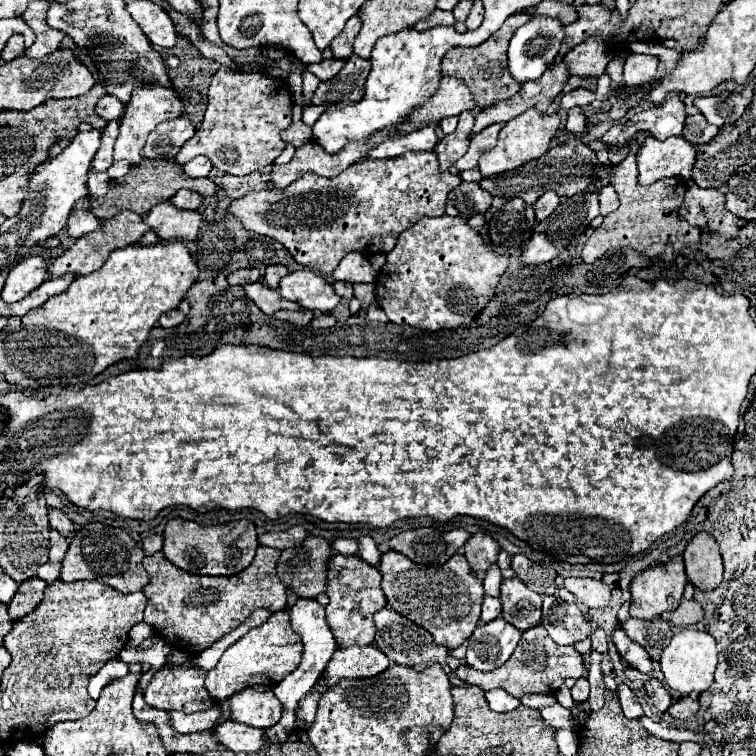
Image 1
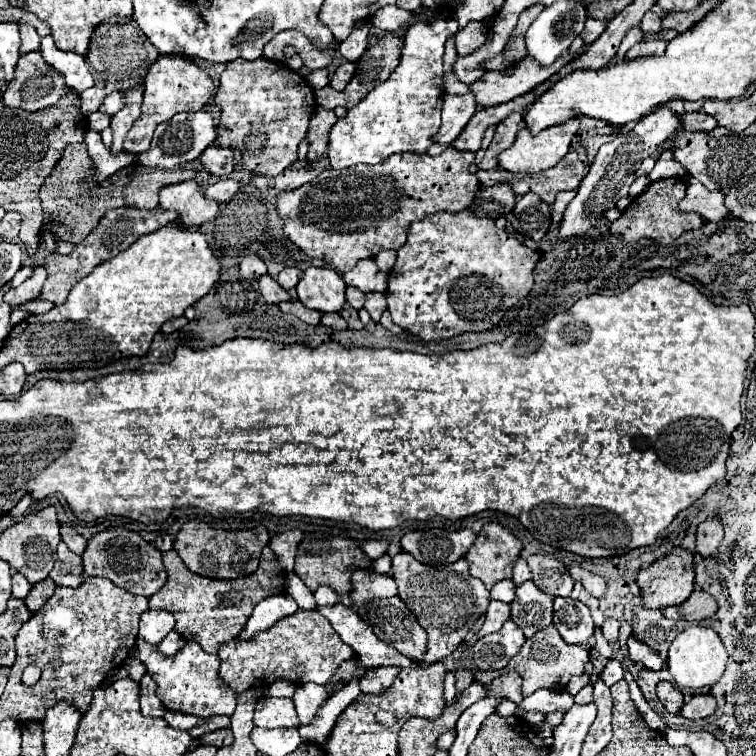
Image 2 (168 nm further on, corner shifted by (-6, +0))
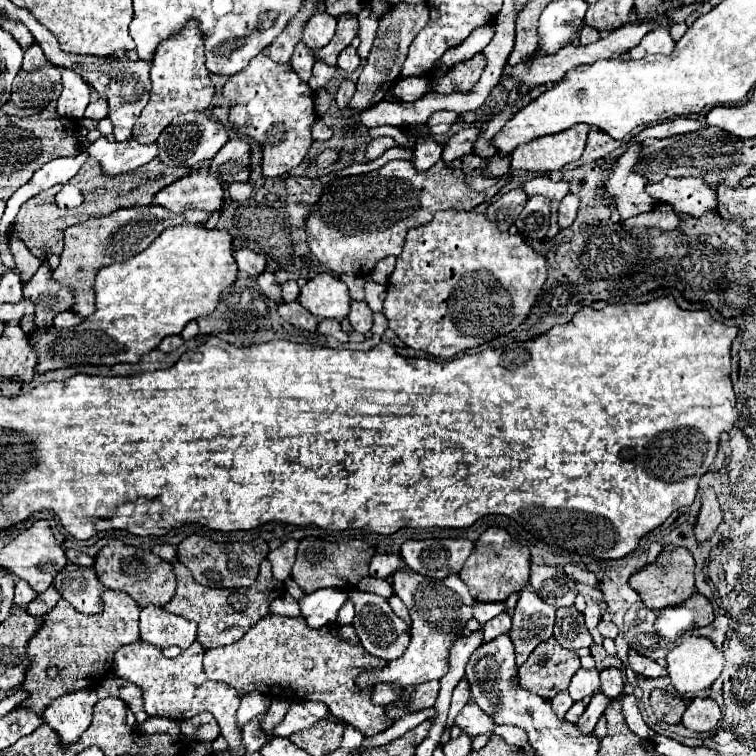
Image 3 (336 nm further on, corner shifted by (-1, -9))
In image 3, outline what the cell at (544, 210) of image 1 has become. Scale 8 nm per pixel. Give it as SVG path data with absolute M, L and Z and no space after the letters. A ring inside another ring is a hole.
M567 194L561 204L559 204L559 212L557 212L557 222L559 228L567 228L571 226L571 222L577 216L577 208L579 208L579 198L575 194Z

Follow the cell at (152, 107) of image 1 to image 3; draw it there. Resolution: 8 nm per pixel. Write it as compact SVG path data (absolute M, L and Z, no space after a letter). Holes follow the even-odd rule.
M189 22L187 28L183 28L179 34L171 36L169 40L165 40L157 46L149 76L151 76L149 104L143 108L143 112L137 118L135 128L133 128L133 136L141 144L153 144L157 140L157 136L161 134L161 130L165 126L169 126L169 122L175 116L185 114L185 112L207 110L211 106L215 88L213 88L213 82L205 68L203 36L197 30L195 22Z

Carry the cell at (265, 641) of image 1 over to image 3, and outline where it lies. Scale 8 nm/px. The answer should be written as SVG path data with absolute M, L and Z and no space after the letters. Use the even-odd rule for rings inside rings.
M265 616L261 622L251 626L241 640L207 650L203 668L209 680L233 686L239 696L261 692L273 700L319 700L327 704L337 720L349 722L353 728L363 732L363 736L373 736L389 728L385 708L371 704L369 690L359 690L353 680L365 668L385 666L385 660L365 654L359 644L339 640L337 632L337 624L313 630L301 616Z

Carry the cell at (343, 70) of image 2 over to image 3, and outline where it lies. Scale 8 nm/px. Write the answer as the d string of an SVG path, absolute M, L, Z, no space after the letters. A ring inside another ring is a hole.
M343 80L343 82L339 84L339 88L337 88L337 92L335 92L335 102L337 102L337 106L339 106L341 110L349 104L349 100L353 98L353 92L355 92L355 84L353 84L351 80Z

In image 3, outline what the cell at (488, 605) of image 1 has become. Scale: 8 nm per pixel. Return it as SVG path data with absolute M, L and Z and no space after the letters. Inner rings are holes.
M501 612L499 616L495 616L495 618L491 618L489 622L483 624L483 628L481 628L483 642L491 642L493 638L507 634L509 628L511 628L511 616L507 612Z

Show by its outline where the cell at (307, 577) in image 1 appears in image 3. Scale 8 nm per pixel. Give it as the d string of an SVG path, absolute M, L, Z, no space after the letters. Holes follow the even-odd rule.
M305 538L299 542L297 560L291 570L291 578L301 586L305 594L315 592L319 588L339 588L339 590L353 590L361 578L369 576L369 558L375 554L371 546L363 540L349 540L347 544L335 544L321 538Z

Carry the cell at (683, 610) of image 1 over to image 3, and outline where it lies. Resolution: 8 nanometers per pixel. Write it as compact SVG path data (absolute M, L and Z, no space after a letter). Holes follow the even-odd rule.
M695 592L683 604L659 610L655 630L657 634L661 634L661 638L677 642L677 638L681 638L683 632L707 626L711 622L713 622L713 608L709 600L703 594Z

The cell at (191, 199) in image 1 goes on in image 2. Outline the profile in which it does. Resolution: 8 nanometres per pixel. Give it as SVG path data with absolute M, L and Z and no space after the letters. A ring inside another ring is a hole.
M220 179L218 183L206 187L206 197L222 203L222 201L228 201L238 189L240 189L240 185L234 179Z

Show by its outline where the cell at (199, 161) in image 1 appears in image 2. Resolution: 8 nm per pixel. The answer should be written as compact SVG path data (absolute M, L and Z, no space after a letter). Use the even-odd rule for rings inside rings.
M210 145L210 149L206 149L206 153L202 153L200 161L202 161L204 169L216 177L228 177L240 163L238 153L234 149L220 147L220 145Z

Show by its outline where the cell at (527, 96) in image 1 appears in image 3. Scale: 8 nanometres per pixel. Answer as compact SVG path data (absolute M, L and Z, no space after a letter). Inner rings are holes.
M471 126L471 128L465 128L465 130L457 132L457 134L451 136L449 142L445 144L441 158L443 158L445 162L453 162L453 160L457 160L457 158L461 158L461 156L471 154L471 152L473 152L473 144L475 144L475 140L479 138L479 134L481 134L481 128L479 128L479 126Z

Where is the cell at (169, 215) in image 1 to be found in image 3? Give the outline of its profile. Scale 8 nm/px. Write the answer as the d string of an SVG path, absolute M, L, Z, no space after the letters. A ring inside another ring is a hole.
M193 170L189 176L159 190L153 198L155 204L169 208L171 212L183 212L189 208L215 214L223 206L221 184L209 176L209 170Z

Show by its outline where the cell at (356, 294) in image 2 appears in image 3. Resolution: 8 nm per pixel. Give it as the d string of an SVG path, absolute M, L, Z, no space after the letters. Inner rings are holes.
M351 302L351 312L349 312L349 322L353 326L353 330L357 332L367 332L373 324L373 316L371 316L371 310L365 302Z

